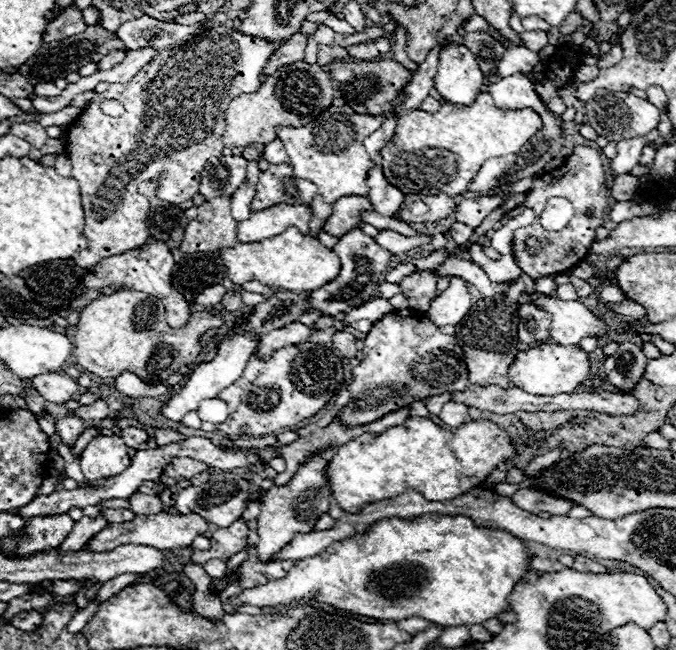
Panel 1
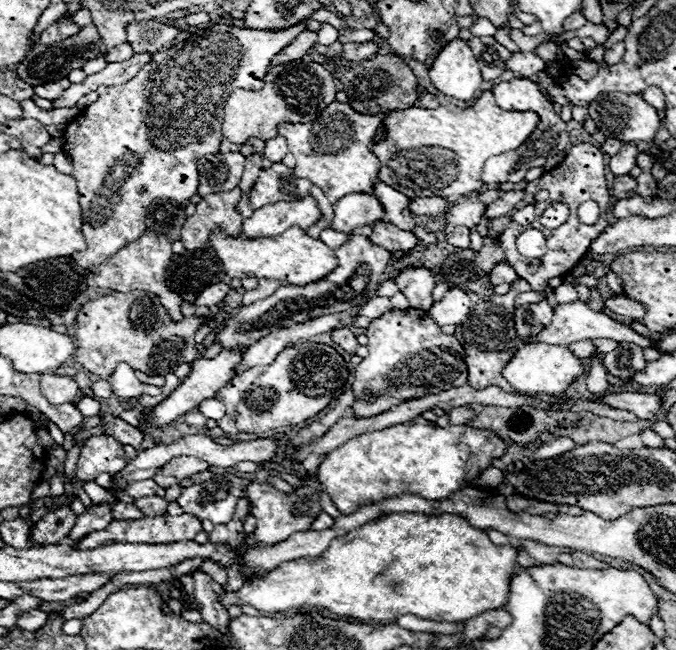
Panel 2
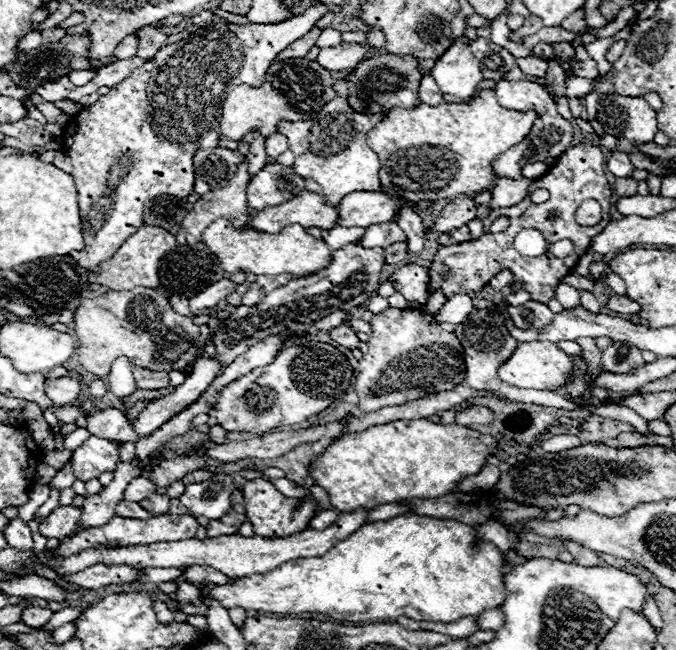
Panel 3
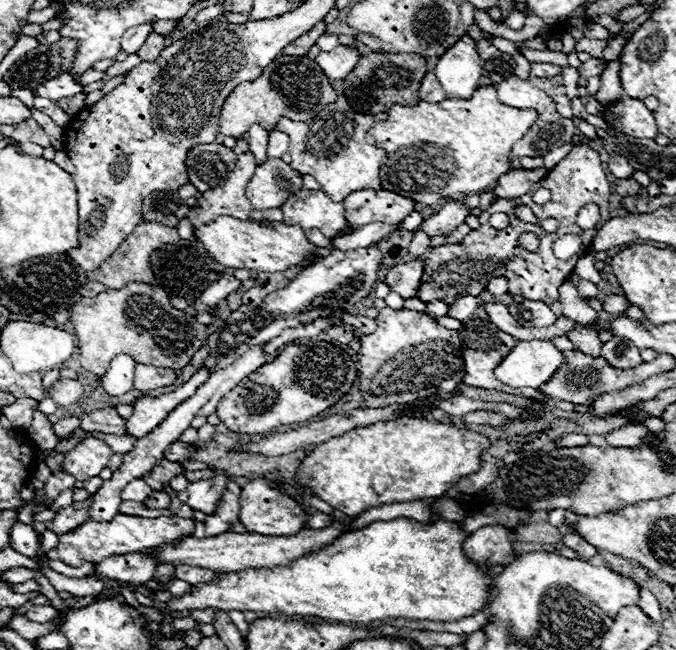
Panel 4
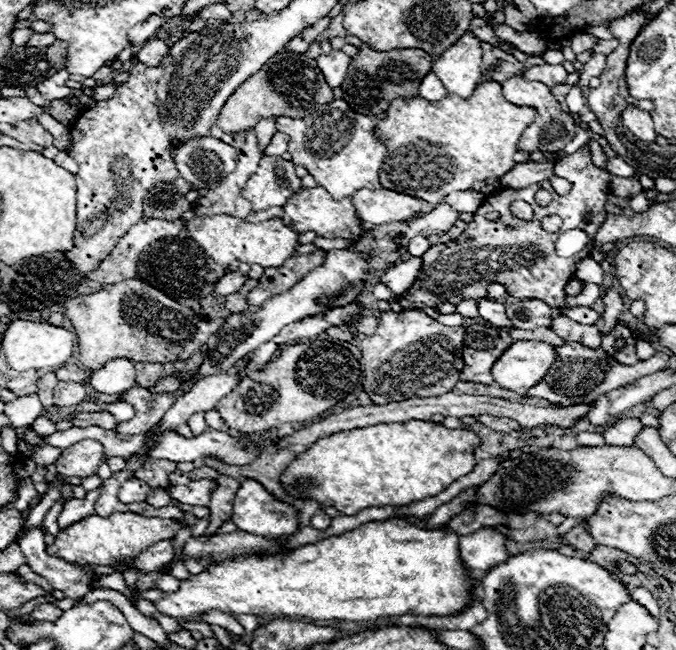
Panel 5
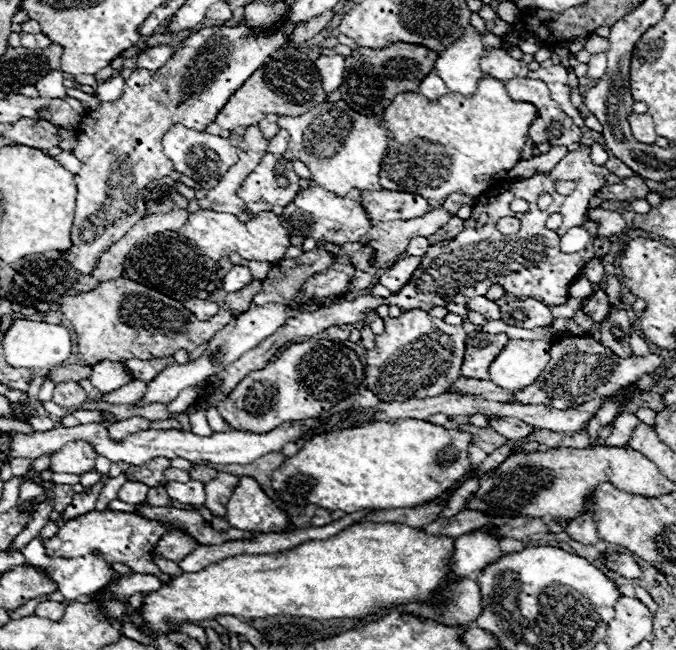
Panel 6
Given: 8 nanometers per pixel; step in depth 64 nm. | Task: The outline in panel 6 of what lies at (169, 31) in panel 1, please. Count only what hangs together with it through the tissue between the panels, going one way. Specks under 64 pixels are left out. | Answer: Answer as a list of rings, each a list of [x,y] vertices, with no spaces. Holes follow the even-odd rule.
[[[152,46],[152,48],[146,48],[144,52],[140,52],[136,66],[144,68],[144,70],[158,70],[168,62],[170,56],[172,56],[170,46]]]

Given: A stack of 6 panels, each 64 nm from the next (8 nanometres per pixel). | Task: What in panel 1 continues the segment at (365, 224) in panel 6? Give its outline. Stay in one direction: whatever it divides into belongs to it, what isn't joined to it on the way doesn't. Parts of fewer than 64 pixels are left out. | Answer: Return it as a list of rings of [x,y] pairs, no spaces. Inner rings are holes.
[[[310,204],[272,206],[268,210],[254,212],[248,220],[238,222],[238,240],[240,242],[260,242],[276,234],[282,234],[290,226],[298,228],[302,234],[308,234],[310,220],[312,220]]]

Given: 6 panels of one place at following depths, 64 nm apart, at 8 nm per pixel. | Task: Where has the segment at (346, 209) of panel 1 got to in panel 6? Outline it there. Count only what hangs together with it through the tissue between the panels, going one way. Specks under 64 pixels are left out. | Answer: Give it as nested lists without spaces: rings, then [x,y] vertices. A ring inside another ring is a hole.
[[[364,190],[362,204],[374,224],[386,220],[418,218],[432,210],[430,200],[418,194],[396,192],[396,190],[370,190],[370,192]]]

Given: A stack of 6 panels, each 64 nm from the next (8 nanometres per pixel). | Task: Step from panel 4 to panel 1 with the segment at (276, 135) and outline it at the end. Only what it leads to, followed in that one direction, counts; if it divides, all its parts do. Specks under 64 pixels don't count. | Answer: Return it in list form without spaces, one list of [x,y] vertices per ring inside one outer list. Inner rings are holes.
[[[274,138],[272,142],[268,142],[268,144],[264,146],[264,160],[268,160],[270,164],[288,162],[286,148],[284,148],[284,142],[282,142],[280,138]]]

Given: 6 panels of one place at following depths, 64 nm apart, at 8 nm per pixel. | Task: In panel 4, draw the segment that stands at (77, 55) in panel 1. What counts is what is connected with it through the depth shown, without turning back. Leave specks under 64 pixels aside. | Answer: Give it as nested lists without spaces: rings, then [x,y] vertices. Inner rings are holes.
[[[60,38],[54,44],[38,46],[26,52],[12,68],[2,76],[10,88],[30,88],[36,90],[42,82],[56,78],[60,72],[70,70],[74,62],[74,52],[78,48],[76,40]]]

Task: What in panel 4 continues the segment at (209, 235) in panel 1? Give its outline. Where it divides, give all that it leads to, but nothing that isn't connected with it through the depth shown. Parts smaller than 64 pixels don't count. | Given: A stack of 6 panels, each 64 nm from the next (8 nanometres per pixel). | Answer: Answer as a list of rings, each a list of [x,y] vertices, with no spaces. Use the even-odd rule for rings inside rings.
[[[248,150],[244,154],[238,154],[236,168],[228,174],[226,182],[218,188],[212,188],[204,192],[198,202],[190,210],[192,226],[200,222],[210,222],[216,216],[232,216],[238,220],[250,220],[252,206],[246,198],[246,184],[256,172],[256,160],[254,154]]]

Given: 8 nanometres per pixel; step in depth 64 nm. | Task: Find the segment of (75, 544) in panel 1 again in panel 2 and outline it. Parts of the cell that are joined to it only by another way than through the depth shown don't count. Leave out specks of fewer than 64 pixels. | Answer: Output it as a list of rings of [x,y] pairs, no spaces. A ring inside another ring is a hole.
[[[92,504],[90,508],[86,508],[84,514],[78,516],[76,526],[72,528],[72,534],[68,534],[70,540],[80,540],[82,536],[106,528],[112,522],[112,506],[110,504]]]

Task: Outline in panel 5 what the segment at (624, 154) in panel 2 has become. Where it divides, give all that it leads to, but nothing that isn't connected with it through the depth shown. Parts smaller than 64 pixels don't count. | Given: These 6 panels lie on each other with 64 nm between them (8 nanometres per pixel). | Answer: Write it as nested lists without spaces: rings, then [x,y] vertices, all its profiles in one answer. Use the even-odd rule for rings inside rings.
[[[612,156],[612,158],[608,158],[608,166],[606,166],[606,170],[608,170],[610,174],[614,174],[614,176],[622,176],[622,178],[630,178],[630,176],[636,174],[636,170],[632,170],[632,166],[628,166],[626,162],[622,162],[620,156]]]

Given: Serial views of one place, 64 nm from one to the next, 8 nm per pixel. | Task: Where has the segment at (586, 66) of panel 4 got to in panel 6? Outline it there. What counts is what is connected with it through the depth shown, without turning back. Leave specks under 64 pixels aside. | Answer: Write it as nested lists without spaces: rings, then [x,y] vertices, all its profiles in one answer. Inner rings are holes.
[[[592,54],[588,62],[588,76],[590,78],[602,78],[606,72],[606,54]]]

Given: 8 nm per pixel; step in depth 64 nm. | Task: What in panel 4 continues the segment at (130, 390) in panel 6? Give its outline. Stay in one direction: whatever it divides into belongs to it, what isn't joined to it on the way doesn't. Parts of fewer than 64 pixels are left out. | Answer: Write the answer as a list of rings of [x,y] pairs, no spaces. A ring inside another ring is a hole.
[[[200,368],[188,382],[184,382],[182,386],[178,386],[170,394],[162,394],[158,398],[154,398],[154,396],[142,396],[142,398],[138,398],[134,402],[134,414],[132,414],[132,418],[126,420],[126,434],[142,438],[144,434],[152,432],[164,420],[164,416],[168,416],[168,412],[172,412],[176,404],[180,404],[186,398],[190,398],[196,392],[196,388],[208,376],[210,376],[210,372],[206,368]]]

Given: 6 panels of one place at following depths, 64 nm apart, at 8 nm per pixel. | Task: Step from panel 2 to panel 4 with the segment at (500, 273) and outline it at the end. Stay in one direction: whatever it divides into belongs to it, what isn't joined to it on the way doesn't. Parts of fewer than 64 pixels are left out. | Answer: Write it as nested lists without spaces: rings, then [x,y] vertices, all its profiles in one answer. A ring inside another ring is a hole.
[[[492,278],[486,286],[486,290],[492,294],[492,296],[502,296],[508,292],[508,280],[506,278]]]

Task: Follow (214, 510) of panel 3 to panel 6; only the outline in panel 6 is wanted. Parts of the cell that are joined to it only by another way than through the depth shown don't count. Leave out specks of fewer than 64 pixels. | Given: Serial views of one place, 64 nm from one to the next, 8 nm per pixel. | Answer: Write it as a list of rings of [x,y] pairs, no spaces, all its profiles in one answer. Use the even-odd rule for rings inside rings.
[[[168,480],[164,484],[164,488],[168,490],[168,496],[172,500],[178,500],[182,504],[204,504],[206,502],[206,492],[204,492],[204,482],[198,480],[188,480],[186,484],[182,482],[172,482]]]

